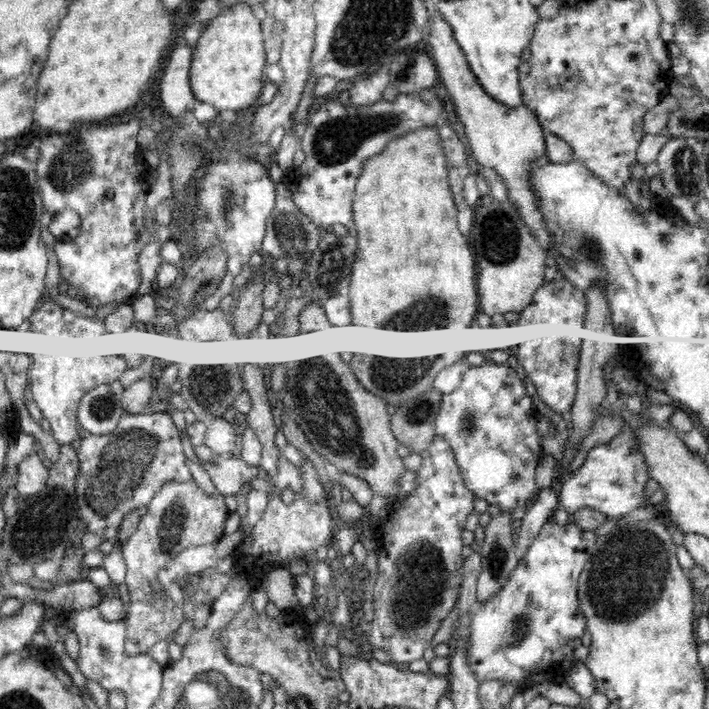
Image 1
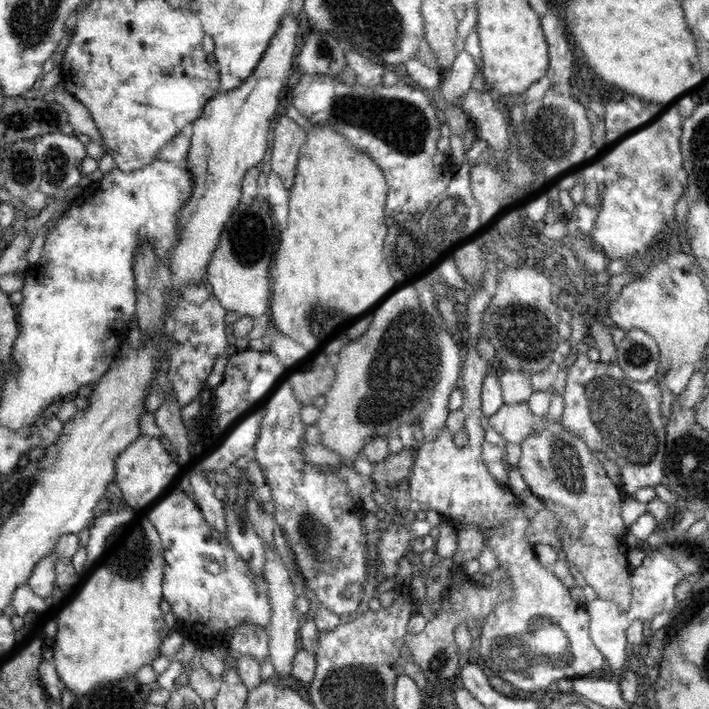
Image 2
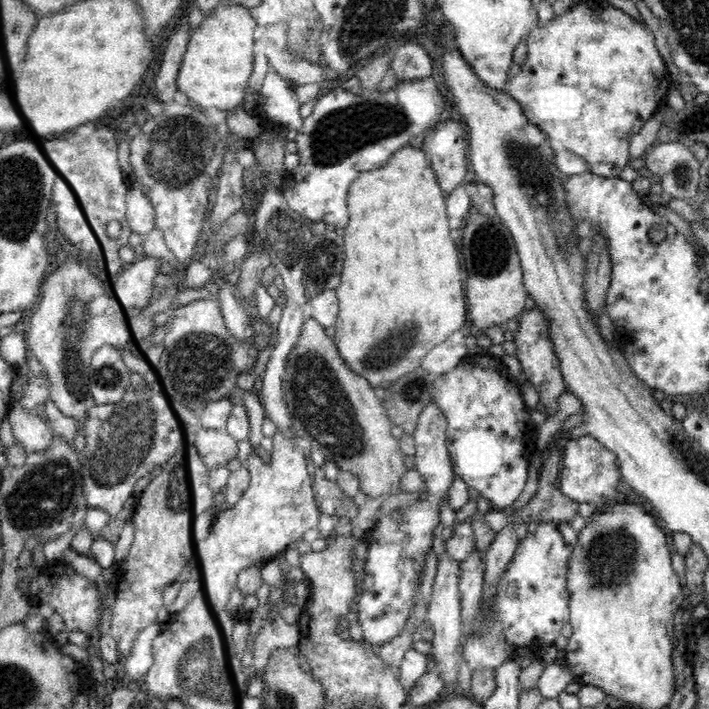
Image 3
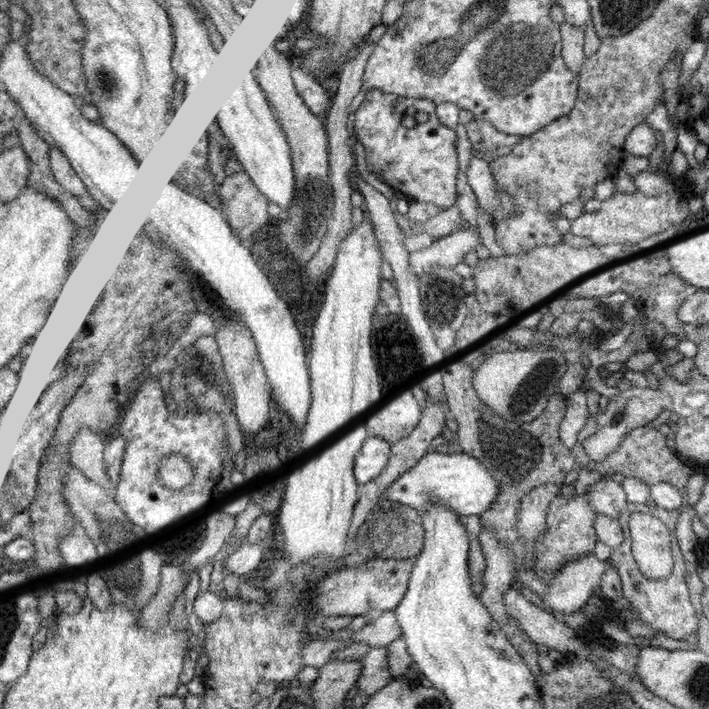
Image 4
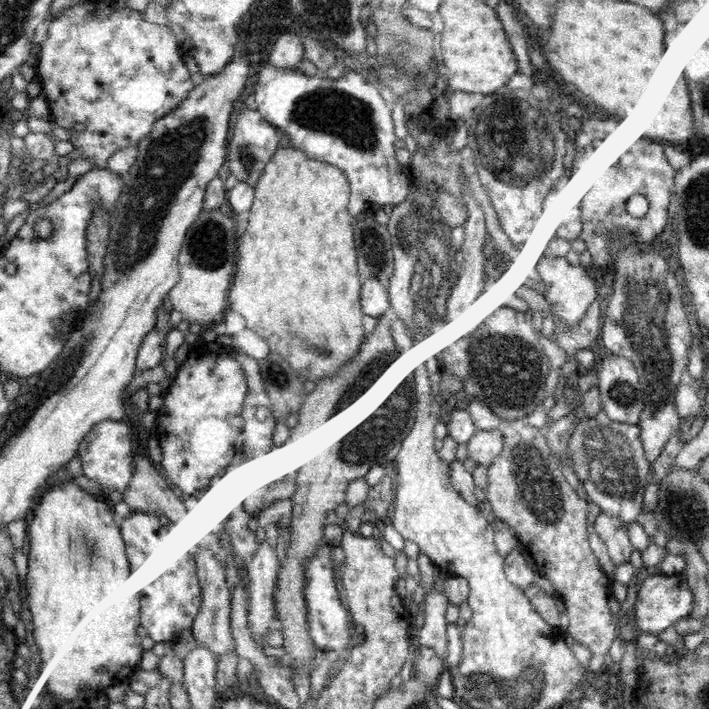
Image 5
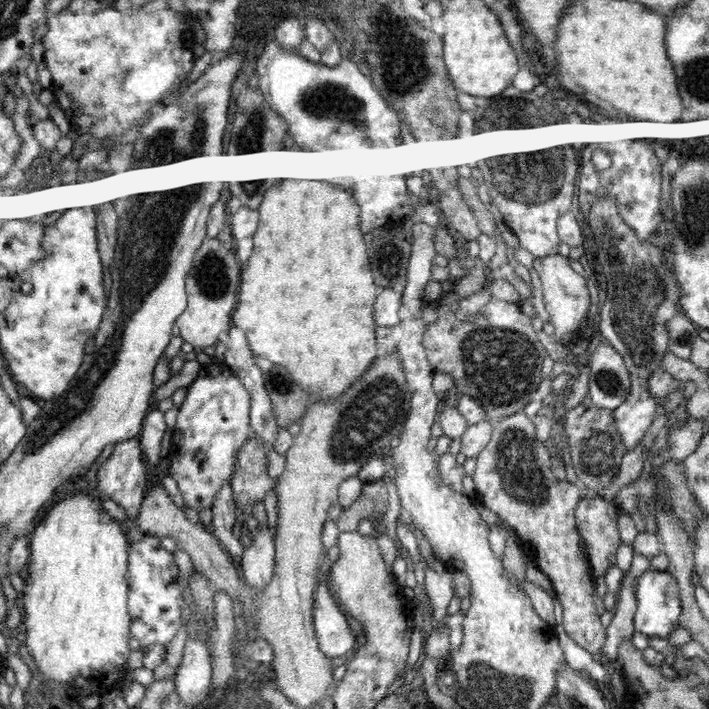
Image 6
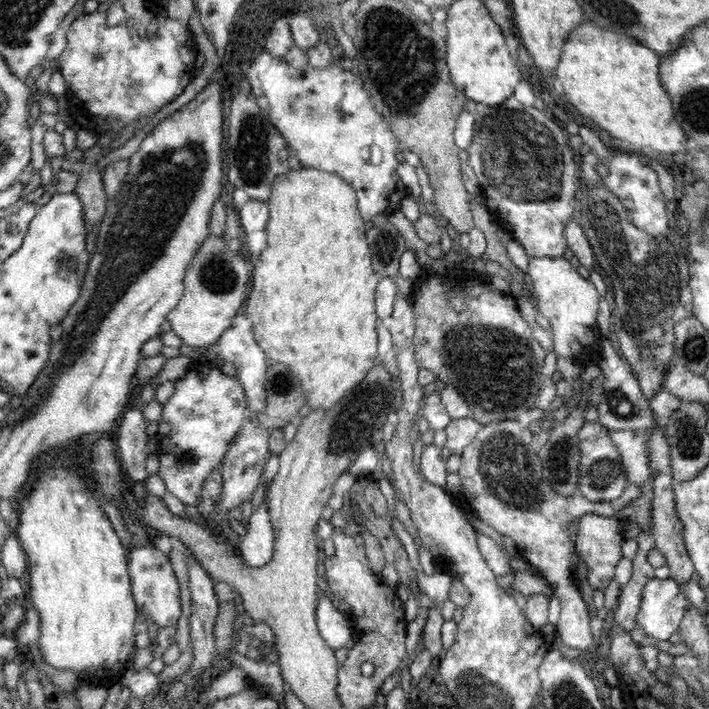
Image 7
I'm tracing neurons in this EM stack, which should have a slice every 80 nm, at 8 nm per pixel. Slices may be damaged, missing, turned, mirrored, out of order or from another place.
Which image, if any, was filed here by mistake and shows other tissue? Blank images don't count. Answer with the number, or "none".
4

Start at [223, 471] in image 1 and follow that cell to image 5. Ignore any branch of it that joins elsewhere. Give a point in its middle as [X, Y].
[485, 444]

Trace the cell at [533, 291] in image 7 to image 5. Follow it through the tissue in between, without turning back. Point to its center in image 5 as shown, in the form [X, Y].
[570, 290]

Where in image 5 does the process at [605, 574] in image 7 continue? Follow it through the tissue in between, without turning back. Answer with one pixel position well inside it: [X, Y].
[612, 533]

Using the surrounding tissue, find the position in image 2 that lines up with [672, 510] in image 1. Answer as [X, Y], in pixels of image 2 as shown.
[88, 506]

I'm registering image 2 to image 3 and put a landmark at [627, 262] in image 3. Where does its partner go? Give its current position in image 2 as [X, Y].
[113, 252]

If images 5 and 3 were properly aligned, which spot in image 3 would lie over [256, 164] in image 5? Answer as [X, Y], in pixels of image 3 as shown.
[441, 173]

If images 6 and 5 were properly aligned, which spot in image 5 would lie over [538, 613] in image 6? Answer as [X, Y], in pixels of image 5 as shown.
[542, 618]

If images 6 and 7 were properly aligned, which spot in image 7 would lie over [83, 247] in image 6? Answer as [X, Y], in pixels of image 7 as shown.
[64, 233]

